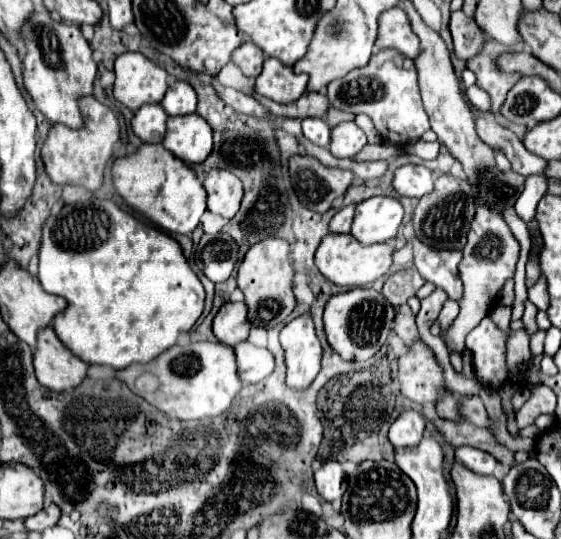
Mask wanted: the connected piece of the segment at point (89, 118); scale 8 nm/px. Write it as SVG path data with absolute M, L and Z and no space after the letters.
M93 96L79 98L79 108L83 116L81 128L69 128L63 124L53 124L41 148L41 158L45 164L45 172L55 184L77 184L91 192L99 190L103 180L103 170L109 158L113 156L113 144L119 142L119 122L117 116Z

